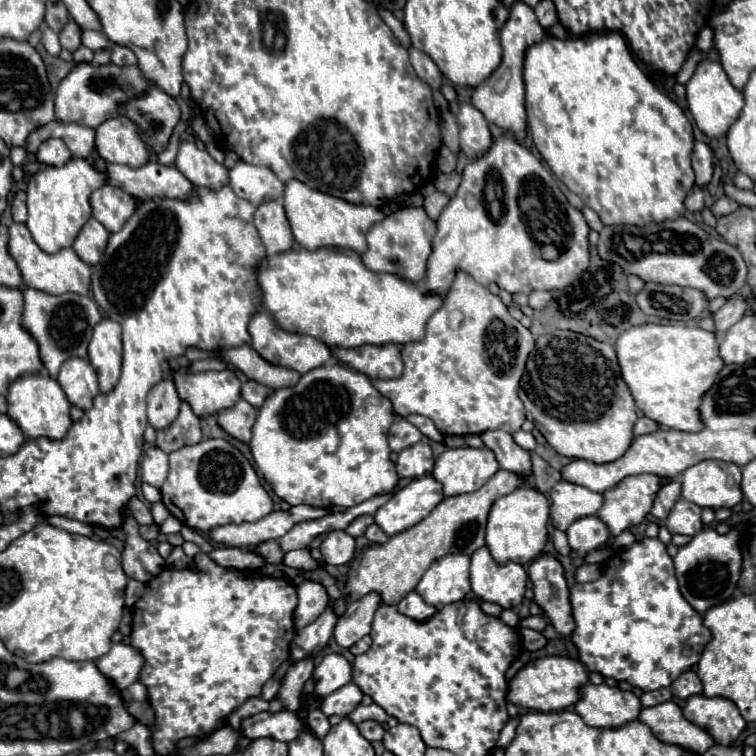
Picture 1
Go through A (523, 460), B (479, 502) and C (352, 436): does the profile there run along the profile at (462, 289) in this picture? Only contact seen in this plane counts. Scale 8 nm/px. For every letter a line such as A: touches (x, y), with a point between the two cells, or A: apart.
A: touches (497, 428)
B: apart
C: touches (385, 397)

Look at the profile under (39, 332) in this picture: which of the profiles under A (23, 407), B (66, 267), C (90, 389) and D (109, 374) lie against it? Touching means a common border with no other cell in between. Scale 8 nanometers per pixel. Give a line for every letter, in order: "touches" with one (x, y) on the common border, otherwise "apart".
A: touches (50, 375)
B: touches (56, 294)
C: touches (66, 361)
D: touches (91, 336)

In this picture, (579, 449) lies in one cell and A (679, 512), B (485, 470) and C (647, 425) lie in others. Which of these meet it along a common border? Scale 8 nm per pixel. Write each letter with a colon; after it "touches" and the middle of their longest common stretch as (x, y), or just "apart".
A: apart
B: apart
C: touches (634, 425)

